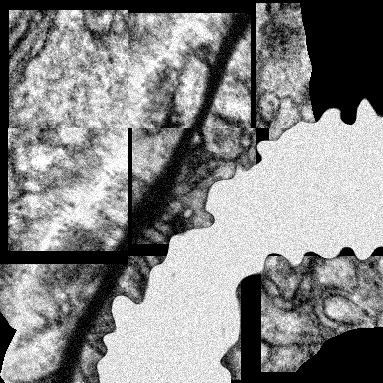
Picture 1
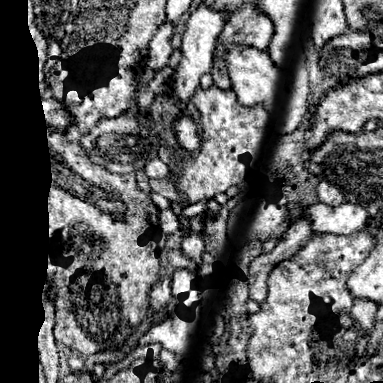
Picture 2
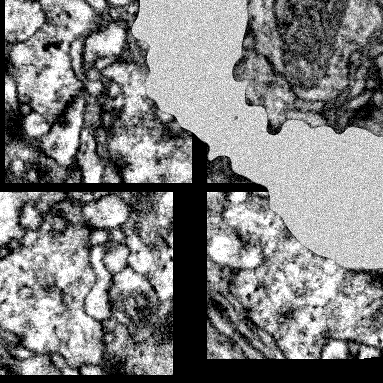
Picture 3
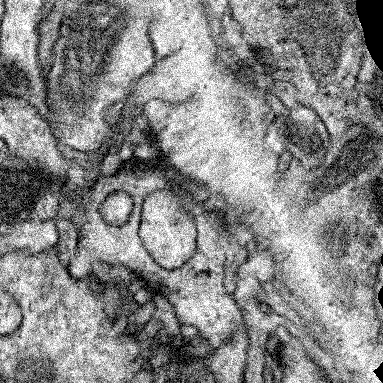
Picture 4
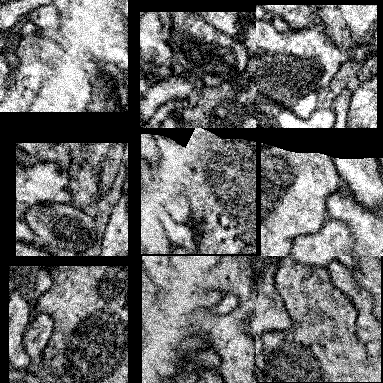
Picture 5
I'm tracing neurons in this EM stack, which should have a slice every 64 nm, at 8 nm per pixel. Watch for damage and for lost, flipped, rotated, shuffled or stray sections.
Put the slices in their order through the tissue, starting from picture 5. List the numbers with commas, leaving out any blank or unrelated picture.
5, 2, 4, 3, 1

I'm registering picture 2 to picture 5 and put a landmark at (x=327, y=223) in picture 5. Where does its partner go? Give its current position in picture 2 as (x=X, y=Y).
(x=265, y=57)

